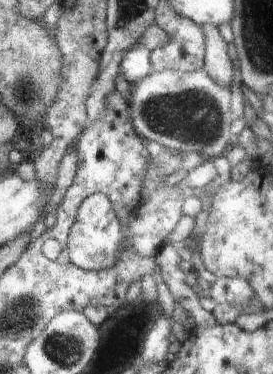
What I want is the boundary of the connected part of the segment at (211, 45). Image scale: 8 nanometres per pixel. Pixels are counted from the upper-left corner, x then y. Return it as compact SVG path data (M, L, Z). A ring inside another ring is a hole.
M204 24L201 26L205 35L203 69L218 85L230 87L234 83L233 65L228 56L227 43L220 35L220 29L216 25Z

